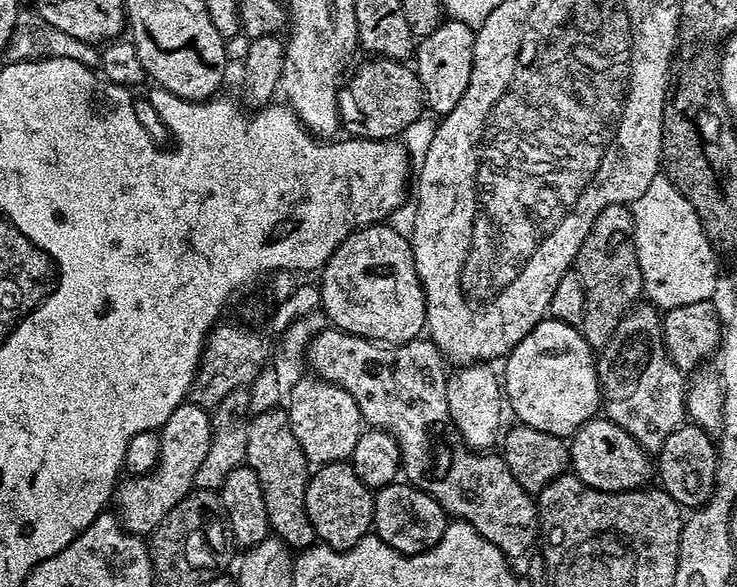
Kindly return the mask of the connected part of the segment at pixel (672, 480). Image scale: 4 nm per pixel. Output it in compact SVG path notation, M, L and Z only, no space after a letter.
M685 422L666 438L658 453L660 459L659 487L684 510L701 508L712 497L716 488L717 445L713 437L703 428L691 422Z

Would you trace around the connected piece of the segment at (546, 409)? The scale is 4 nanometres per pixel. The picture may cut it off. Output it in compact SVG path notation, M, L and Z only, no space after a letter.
M545 318L537 324L534 330L530 330L530 334L526 334L526 338L522 338L522 342L518 342L518 346L514 346L514 350L508 353L503 364L502 391L505 397L510 401L510 408L512 404L512 412L517 416L515 419L528 428L533 428L539 432L547 432L549 436L571 438L576 435L576 431L583 426L587 420L593 419L593 417L601 411L602 397L600 394L600 379L596 376L596 360L594 359L594 352L593 349L588 347L587 342L584 340L584 333L579 327L567 324L566 322L558 322L551 318Z

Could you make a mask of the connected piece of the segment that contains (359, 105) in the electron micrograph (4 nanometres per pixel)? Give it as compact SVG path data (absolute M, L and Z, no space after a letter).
M383 58L365 61L356 73L353 71L347 77L338 94L343 131L349 137L362 140L392 140L395 132L396 135L403 133L411 123L425 115L426 105L420 83L407 63Z

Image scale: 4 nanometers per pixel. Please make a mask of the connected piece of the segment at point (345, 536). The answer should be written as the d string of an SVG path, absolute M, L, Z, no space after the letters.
M351 463L326 464L311 473L306 490L306 514L321 545L345 552L353 548L372 528L373 493L354 474Z

